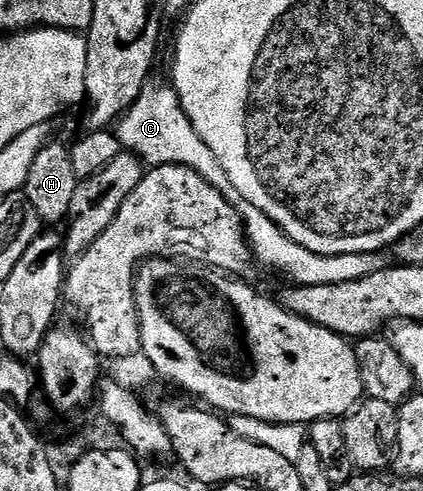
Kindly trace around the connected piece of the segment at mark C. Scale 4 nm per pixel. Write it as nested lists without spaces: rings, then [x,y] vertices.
[[[151,80],[140,92],[140,96],[128,108],[125,114],[116,123],[116,133],[123,151],[129,152],[141,158],[147,167],[155,166],[187,166],[196,173],[204,176],[208,184],[212,184],[225,194],[229,202],[237,204],[238,214],[242,217],[242,223],[246,227],[246,237],[250,243],[255,257],[262,261],[271,262],[278,270],[283,270],[286,274],[291,274],[295,283],[303,286],[319,286],[320,284],[332,284],[333,282],[347,282],[368,276],[377,270],[385,270],[388,259],[385,253],[377,254],[337,254],[328,256],[327,254],[314,254],[308,248],[296,244],[293,238],[288,237],[273,220],[260,208],[242,201],[240,192],[233,188],[232,180],[224,172],[220,160],[216,160],[216,152],[200,140],[200,132],[192,120],[184,112],[180,104],[178,94],[173,85],[157,80]]]

